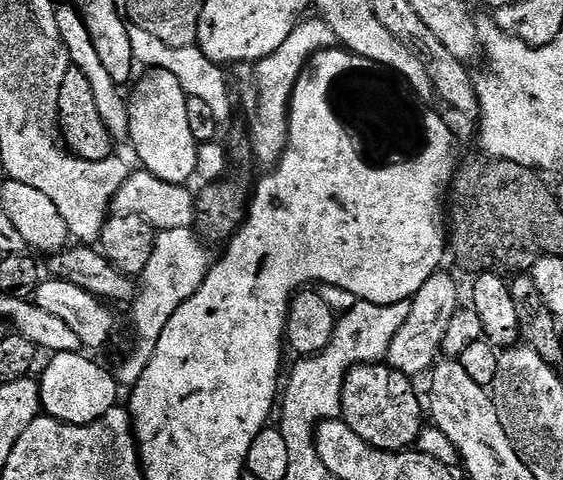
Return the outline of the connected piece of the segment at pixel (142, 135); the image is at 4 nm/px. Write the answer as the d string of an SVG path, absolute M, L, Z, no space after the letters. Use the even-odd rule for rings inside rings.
M148 68L134 87L129 101L129 131L135 145L135 151L142 165L148 172L165 179L174 185L187 185L190 177L198 172L196 159L199 154L199 143L189 129L187 94L181 87L180 80L171 71L164 68Z

